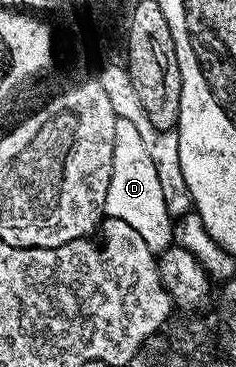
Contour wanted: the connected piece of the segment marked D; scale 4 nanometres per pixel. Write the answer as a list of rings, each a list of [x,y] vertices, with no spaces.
[[[124,118],[116,123],[116,143],[112,151],[112,179],[108,183],[106,217],[124,219],[148,243],[155,255],[170,248],[176,237],[176,225],[165,207],[163,192],[160,191],[159,176],[155,164],[148,155],[144,142],[136,128]]]

